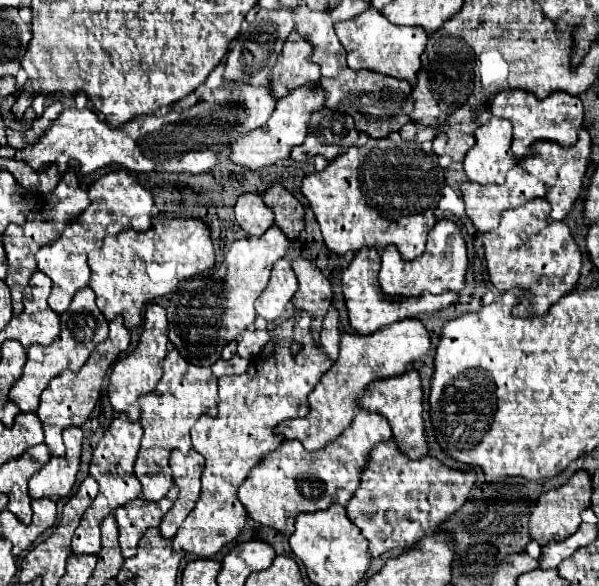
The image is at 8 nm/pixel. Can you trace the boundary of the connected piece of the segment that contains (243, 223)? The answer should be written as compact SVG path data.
M241 194L235 204L235 218L237 224L245 230L247 236L263 234L273 222L273 212L263 204L259 194Z

